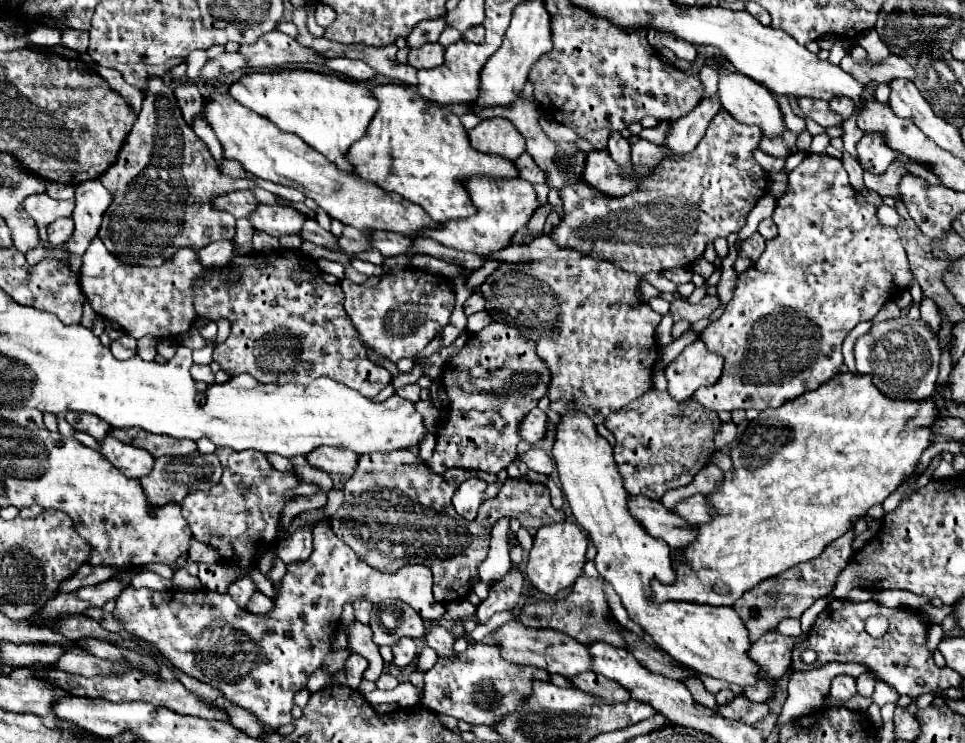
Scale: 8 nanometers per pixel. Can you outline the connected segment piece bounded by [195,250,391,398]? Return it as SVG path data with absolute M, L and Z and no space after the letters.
M277 250L273 254L255 256L255 260L251 262L235 260L235 264L241 264L243 278L239 284L231 288L227 288L225 282L227 268L211 272L209 276L197 280L195 284L197 314L211 320L227 318L231 322L231 336L227 338L225 344L217 344L213 352L213 360L221 364L221 370L225 370L231 376L247 372L259 382L273 382L273 384L285 384L285 382L307 384L309 380L315 380L319 376L329 376L361 392L365 398L377 396L387 384L391 384L391 374L385 368L367 360L359 334L355 332L355 326L351 324L343 308L345 296L341 286L325 284L315 260L295 250Z

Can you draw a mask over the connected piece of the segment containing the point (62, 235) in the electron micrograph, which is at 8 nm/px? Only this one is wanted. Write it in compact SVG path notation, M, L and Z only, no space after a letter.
M59 218L55 222L51 222L47 226L47 236L49 236L49 244L57 246L57 244L65 244L73 234L73 218Z

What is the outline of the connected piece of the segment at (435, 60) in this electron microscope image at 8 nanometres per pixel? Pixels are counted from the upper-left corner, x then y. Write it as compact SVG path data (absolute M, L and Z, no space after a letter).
M425 44L419 48L409 48L409 64L417 70L421 68L435 68L439 64L443 64L443 52L445 48L435 44Z

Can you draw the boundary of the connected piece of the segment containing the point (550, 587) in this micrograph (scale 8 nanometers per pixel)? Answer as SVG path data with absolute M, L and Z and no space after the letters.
M561 522L539 528L539 532L533 538L533 548L529 552L527 560L527 578L529 582L543 594L555 596L559 590L573 584L585 566L585 550L587 550L587 536L585 532L573 524L573 522Z

